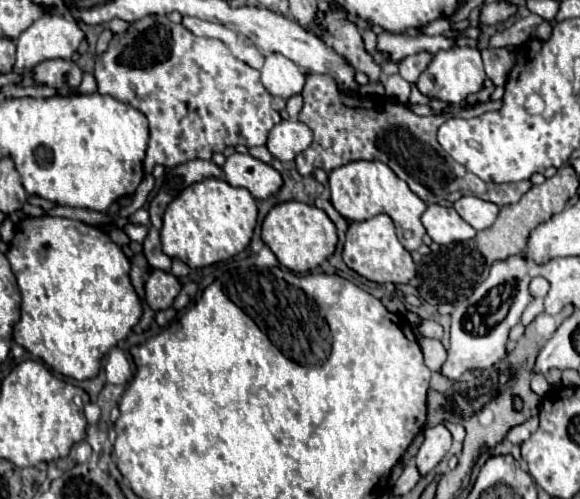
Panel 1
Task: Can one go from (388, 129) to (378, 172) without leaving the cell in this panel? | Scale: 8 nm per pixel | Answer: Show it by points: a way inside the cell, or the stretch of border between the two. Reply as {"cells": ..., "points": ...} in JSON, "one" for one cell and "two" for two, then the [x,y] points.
{"cells":"two","points":[[329,173],[335,170],[335,168],[339,168],[339,166],[344,166],[357,160],[383,162],[401,180],[404,180],[407,186],[427,205]]}

